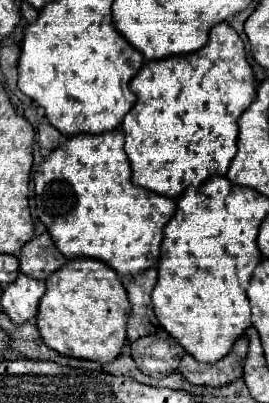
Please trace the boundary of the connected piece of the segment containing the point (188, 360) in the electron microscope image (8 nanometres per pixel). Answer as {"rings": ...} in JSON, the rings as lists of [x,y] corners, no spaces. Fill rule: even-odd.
{"rings":[[[240,337],[232,351],[226,355],[226,359],[220,359],[216,363],[198,363],[192,355],[184,355],[180,361],[180,373],[188,383],[194,385],[210,385],[210,387],[222,387],[242,377],[244,369],[244,357],[248,353],[248,337]]]}

